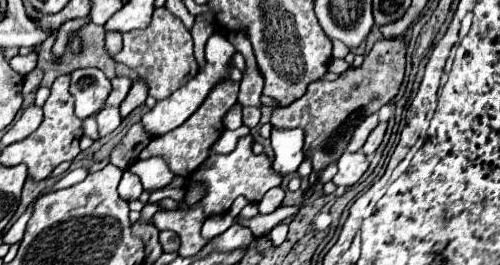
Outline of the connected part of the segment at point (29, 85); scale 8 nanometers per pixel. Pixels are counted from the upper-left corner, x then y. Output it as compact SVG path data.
M34 68L34 70L28 72L26 78L24 78L24 94L32 94L34 90L38 90L40 82L42 82L42 70Z

